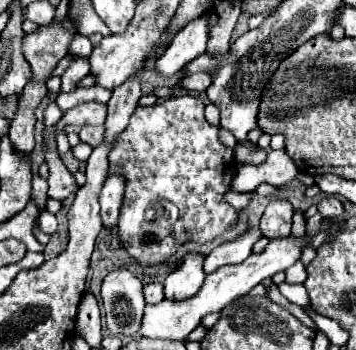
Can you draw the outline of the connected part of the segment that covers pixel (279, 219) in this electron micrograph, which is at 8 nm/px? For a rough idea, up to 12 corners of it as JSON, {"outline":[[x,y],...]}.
{"outline":[[273,200],[261,218],[269,240],[291,236],[291,204]]}

